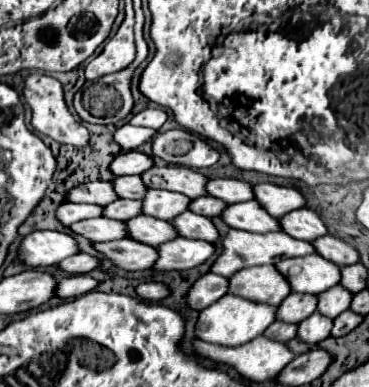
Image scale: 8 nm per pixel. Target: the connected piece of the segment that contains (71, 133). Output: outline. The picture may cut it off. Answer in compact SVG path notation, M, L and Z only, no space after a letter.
M33 72L27 80L25 80L25 88L23 88L23 96L25 96L25 102L31 106L33 110L33 120L31 124L51 136L53 140L61 142L61 144L71 144L71 146L87 146L89 144L89 130L79 122L75 120L75 116L69 112L67 104L65 104L65 96L63 96L63 86L59 80L51 78L51 76L45 76L45 74L37 74Z

